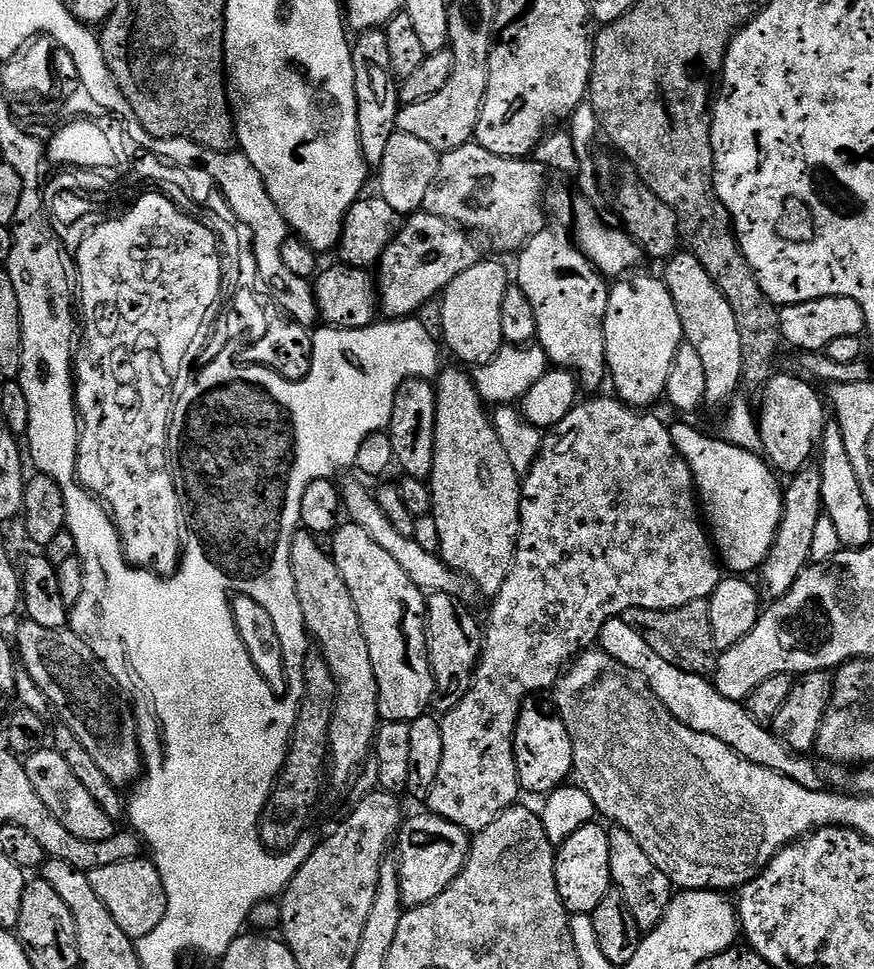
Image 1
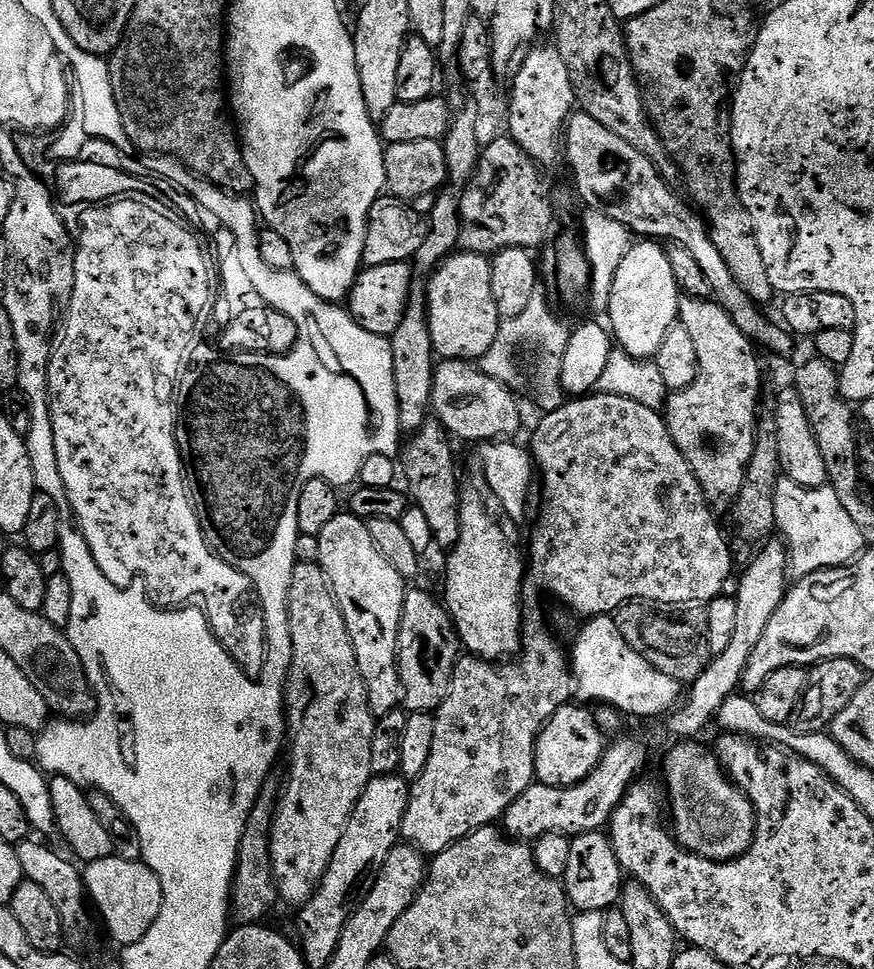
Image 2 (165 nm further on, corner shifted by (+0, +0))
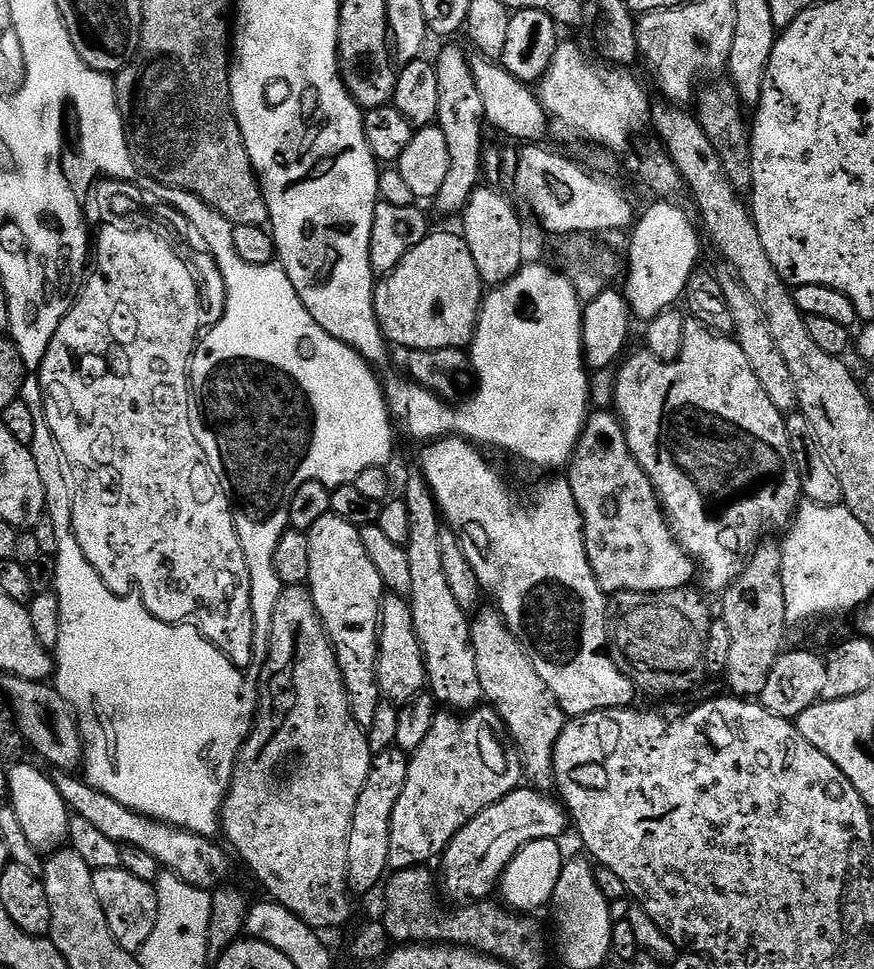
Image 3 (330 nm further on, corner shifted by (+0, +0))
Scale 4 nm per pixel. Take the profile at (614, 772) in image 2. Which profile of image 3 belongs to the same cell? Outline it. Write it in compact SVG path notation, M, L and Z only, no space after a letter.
M531 786L515 788L510 794L506 794L506 798L494 802L494 806L486 806L486 810L482 810L482 814L478 814L478 818L466 822L466 826L462 826L462 830L458 830L458 834L454 834L450 846L446 846L442 857L442 863L444 863L443 895L445 897L448 895L452 902L487 901L491 897L488 895L492 891L494 893L497 891L500 881L504 878L504 872L510 866L512 859L523 848L530 846L530 842L538 842L539 840L559 841L560 835L567 828L570 828L568 809L555 795L542 792Z

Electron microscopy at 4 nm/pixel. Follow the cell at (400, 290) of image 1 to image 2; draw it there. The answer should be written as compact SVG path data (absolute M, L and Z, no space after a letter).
M504 136L482 148L479 165L460 199L460 248L491 257L507 248L537 250L548 240L556 224L556 208L552 205L552 192L544 181L545 173L539 164L518 146L515 140Z

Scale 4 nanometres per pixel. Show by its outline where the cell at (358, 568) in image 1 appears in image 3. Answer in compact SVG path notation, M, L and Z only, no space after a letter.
M327 512L308 531L308 541L310 574L306 587L314 598L314 606L336 652L354 718L361 728L367 730L382 703L380 683L376 680L376 661L380 603L385 598L386 589L378 570L374 570L374 562L370 562L370 554L366 554L366 546L362 546L360 529L346 522L346 518Z

